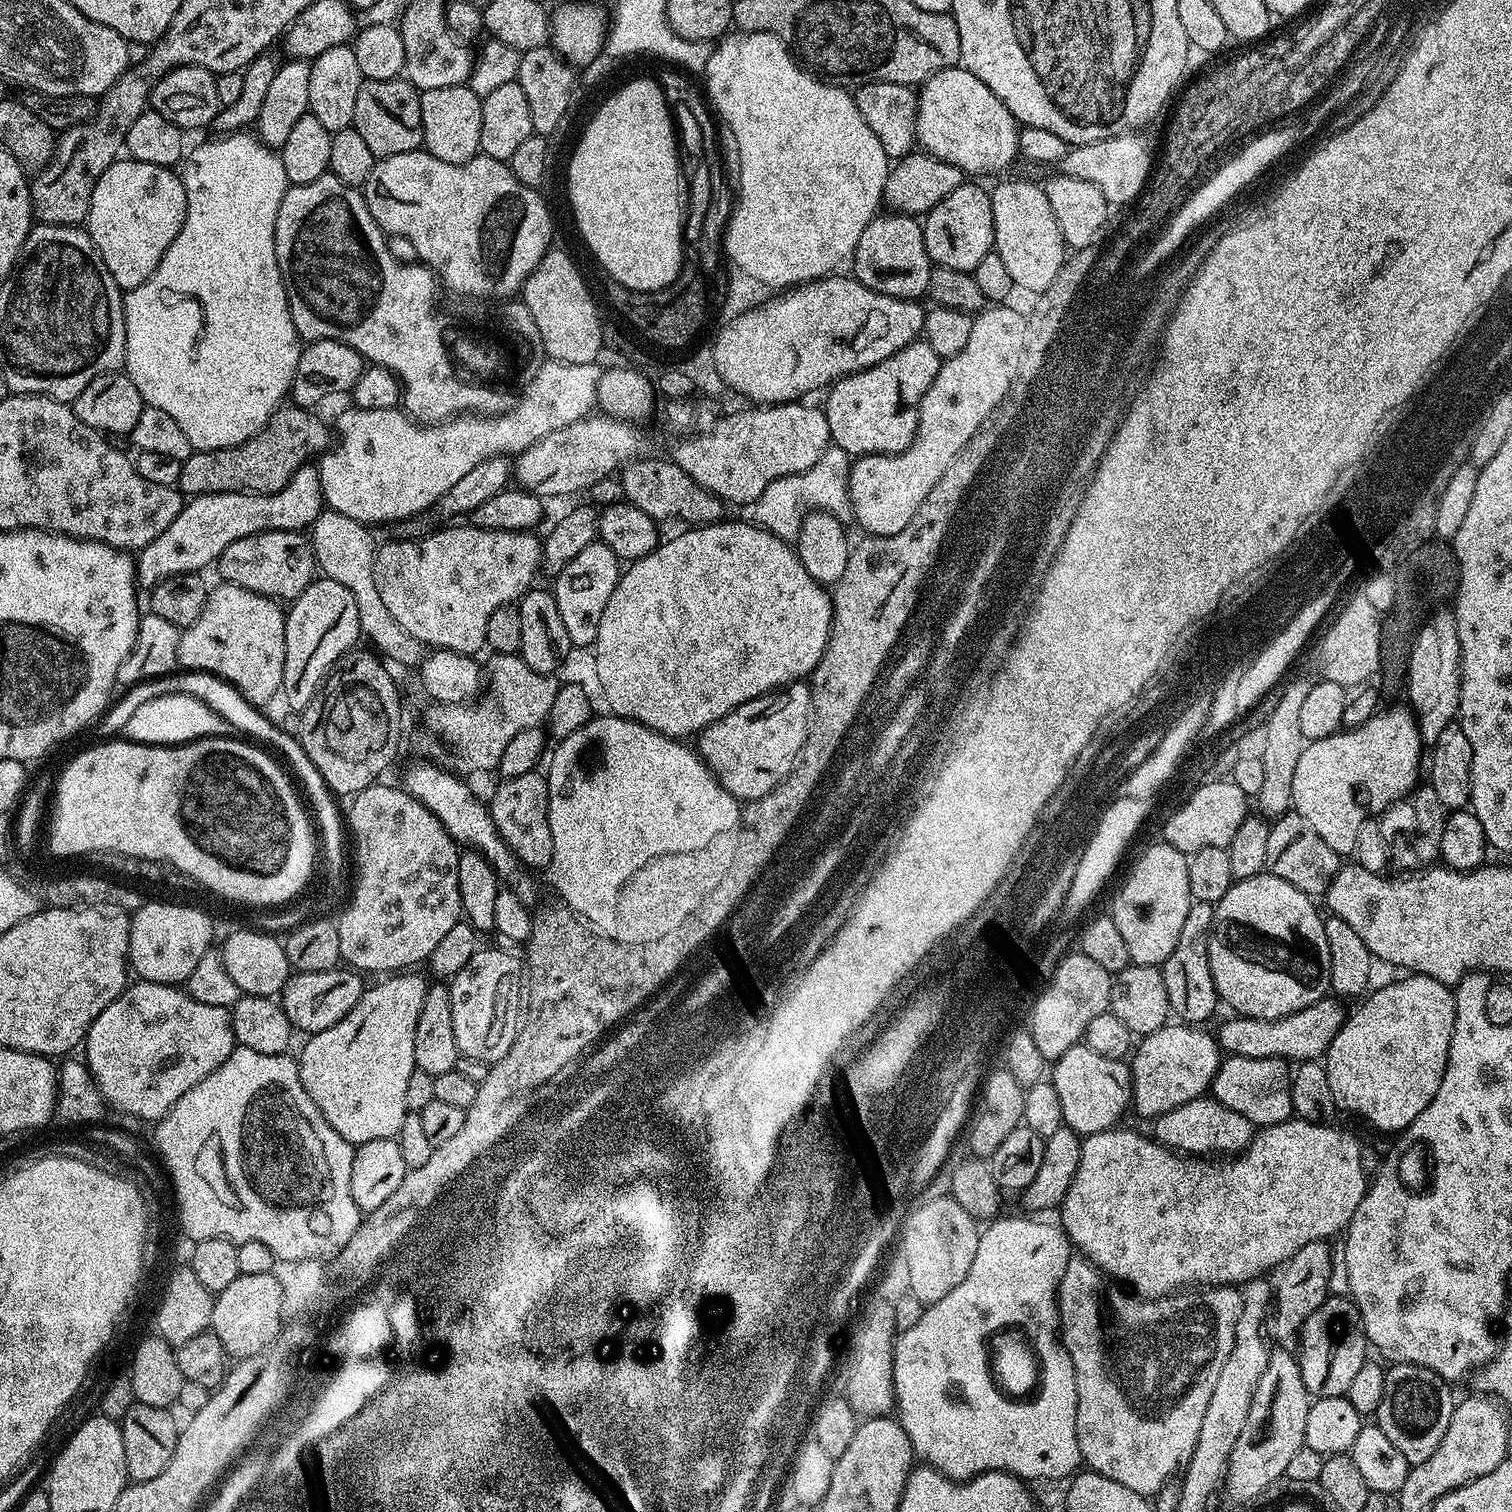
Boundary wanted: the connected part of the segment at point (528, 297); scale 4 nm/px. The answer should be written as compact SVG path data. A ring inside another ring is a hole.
M549 250L542 262L538 262L530 278L526 278L522 302L528 307L530 314L534 314L534 323L538 325L538 334L542 336L542 352L547 359L563 364L594 364L601 359L600 352L604 348L602 326L599 324L601 309L593 299L589 281L584 281L583 274L585 273L573 263L572 256L566 253L557 255Z

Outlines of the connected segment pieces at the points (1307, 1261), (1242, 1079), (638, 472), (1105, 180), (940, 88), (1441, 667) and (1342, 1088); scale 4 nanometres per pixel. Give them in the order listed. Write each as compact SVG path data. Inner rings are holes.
M1323 1240L1318 1242L1306 1242L1306 1246L1302 1246L1302 1250L1298 1250L1298 1254L1294 1254L1289 1260L1285 1260L1279 1269L1278 1275L1274 1280L1274 1319L1271 1321L1270 1328L1276 1331L1276 1340L1281 1349L1292 1350L1299 1345L1300 1332L1304 1329L1306 1318L1310 1318L1310 1314L1314 1314L1314 1310L1318 1310L1318 1306L1322 1306L1322 1302L1328 1299L1331 1286L1332 1258L1333 1249L1328 1249L1329 1245Z
M1228 1056L1221 1061L1210 1092L1213 1099L1242 1114L1255 1127L1278 1125L1293 1115L1291 1073L1291 1067L1284 1060Z
M637 458L624 465L620 476L620 488L624 491L623 499L627 503L638 506L642 514L650 514L650 518L657 522L663 520L685 520L688 526L703 526L719 524L725 519L725 501L707 492L694 478L686 474L686 470L679 468L671 459L643 460Z
M1133 130L1098 142L1069 147L1058 165L1065 176L1077 176L1082 182L1094 182L1107 198L1109 205L1131 205L1143 193L1148 168L1148 144L1144 132Z
M963 66L936 72L919 89L915 143L934 158L958 166L972 178L992 176L1018 160L1020 128L998 94Z
M1448 609L1429 618L1417 631L1412 644L1406 693L1414 709L1419 726L1420 739L1425 745L1433 746L1442 730L1454 722L1460 713L1461 704L1461 643L1455 615Z
M1408 974L1405 977L1376 993L1373 991L1363 1001L1365 1004L1345 1019L1322 1060L1337 1109L1369 1120L1380 1132L1403 1133L1430 1106L1430 1098L1442 1086L1442 1074L1446 1074L1446 1058L1450 1054L1450 1034L1454 1034L1453 989L1429 976Z

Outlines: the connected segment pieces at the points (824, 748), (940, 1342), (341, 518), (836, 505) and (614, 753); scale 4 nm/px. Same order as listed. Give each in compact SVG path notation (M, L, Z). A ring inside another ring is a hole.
M943 476L938 478L938 483L930 494L922 501L922 506L914 510L914 518L906 526L906 530L898 530L898 534L889 536L863 537L860 545L853 547L848 553L848 561L842 576L838 578L831 589L832 597L832 629L828 635L826 646L818 666L810 677L810 691L812 694L812 715L808 726L808 736L804 739L802 750L798 750L796 760L788 771L788 777L783 780L770 794L766 794L757 800L747 801L743 805L748 812L744 816L744 836L748 832L756 832L760 840L768 836L768 844L776 844L776 840L785 843L789 839L792 827L796 819L805 815L804 807L812 795L817 795L818 782L823 776L829 775L828 767L848 732L848 727L856 720L864 699L872 692L880 671L884 672L889 663L893 648L896 647L895 637L900 624L904 624L904 616L908 616L908 608L912 608L912 596L916 596L916 588L920 588L920 576L925 576L924 568L932 564L932 556L936 556L936 540L941 540L947 530L944 524L948 524L948 516L955 514L956 500L960 495L952 489L951 483Z
M1027 1215L1003 1216L993 1219L985 1227L989 1228L980 1232L978 1250L974 1262L970 1262L970 1270L966 1270L966 1278L962 1278L946 1298L927 1305L917 1315L914 1326L903 1329L895 1337L892 1345L895 1411L904 1433L910 1438L913 1453L919 1459L921 1456L927 1467L935 1468L949 1480L963 1482L984 1472L1011 1472L1025 1482L1067 1481L1081 1467L1082 1461L1076 1433L1076 1375L1074 1362L1060 1338L1056 1291L1074 1248L1060 1225L1047 1225ZM1008 1320L1024 1324L1024 1328L1036 1336L1044 1358L1040 1400L1024 1408L1004 1404L1004 1400L992 1392L984 1373L984 1332L996 1328L996 1324L1008 1324ZM955 1388L960 1391L960 1404L952 1397Z
M326 508L320 513L310 529L312 552L315 554L319 571L329 580L346 586L350 594L354 594L354 603L358 606L358 622L361 637L369 640L371 647L385 661L393 660L404 668L415 669L423 662L430 649L414 634L406 634L398 622L394 622L390 610L382 602L378 594L378 585L374 582L374 562L378 540L371 536L369 525L358 522L354 518L346 518L346 514Z
M830 444L818 458L818 462L810 466L810 470L793 476L783 476L770 482L770 486L766 486L762 494L758 494L754 503L747 505L747 519L778 538L789 542L795 541L804 517L809 514L810 510L829 512L839 518L844 516L843 512L849 511L848 475L851 469L852 460L848 452Z
M615 714L607 715L593 715L592 719L586 722L586 726L574 730L574 734L570 734L565 740L559 741L555 745L556 749L553 752L551 749L550 759L547 761L547 764L549 763L548 772L546 771L548 782L548 825L550 826L550 838L554 838L554 854L546 869L547 875L552 875L552 884L556 887L557 894L561 896L557 897L563 901L571 912L576 913L585 922L591 918L596 918L601 924L608 924L608 919L611 919L610 902L612 901L612 896L616 893L616 888L624 881L624 876L629 876L634 862L638 862L639 859L644 857L645 851L666 852L676 848L679 843L684 846L704 844L704 840L711 838L714 830L717 830L717 832L722 830L729 831L731 827L734 827L736 812L742 807L741 801L735 800L718 783L714 773L705 766L699 755L689 745L689 749L684 745L687 743L670 736L664 736L661 732L655 732L653 728L642 726L636 720L626 720L624 717Z

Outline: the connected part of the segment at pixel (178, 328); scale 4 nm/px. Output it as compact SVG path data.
M251 131L229 132L212 139L216 140L208 140L205 144L198 145L193 152L191 149L183 161L182 179L186 186L186 222L178 238L174 238L174 242L170 242L170 250L162 254L162 262L158 262L158 270L154 270L154 274L150 274L150 278L146 278L142 286L129 288L123 293L124 329L126 330L123 371L127 372L130 382L138 386L138 394L142 394L145 405L170 414L170 418L178 422L182 434L186 434L192 449L198 452L233 448L254 438L254 434L262 431L268 425L268 419L276 412L278 402L289 395L294 370L298 366L298 358L302 351L302 341L292 321L288 295L284 289L276 257L278 206L282 206L282 198L290 187L286 178L286 166L282 162L279 151L269 148L259 136Z

